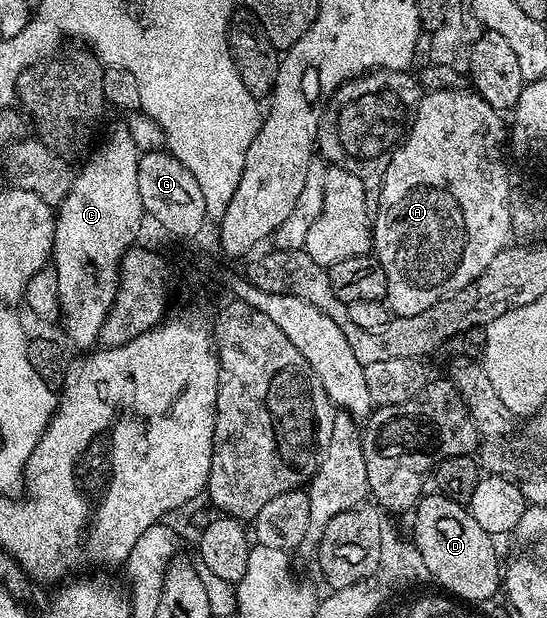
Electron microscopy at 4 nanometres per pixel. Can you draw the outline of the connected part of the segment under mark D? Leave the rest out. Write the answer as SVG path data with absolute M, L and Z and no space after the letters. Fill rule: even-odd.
M433 491L430 497L425 495L418 500L412 517L412 544L417 550L417 555L421 557L424 566L427 567L432 580L436 583L438 581L446 589L442 589L446 594L465 602L489 601L496 593L499 593L503 585L503 561L501 565L500 559L497 558L497 549L493 546L495 537L479 527L462 502L456 501L454 497L446 497L440 491Z

